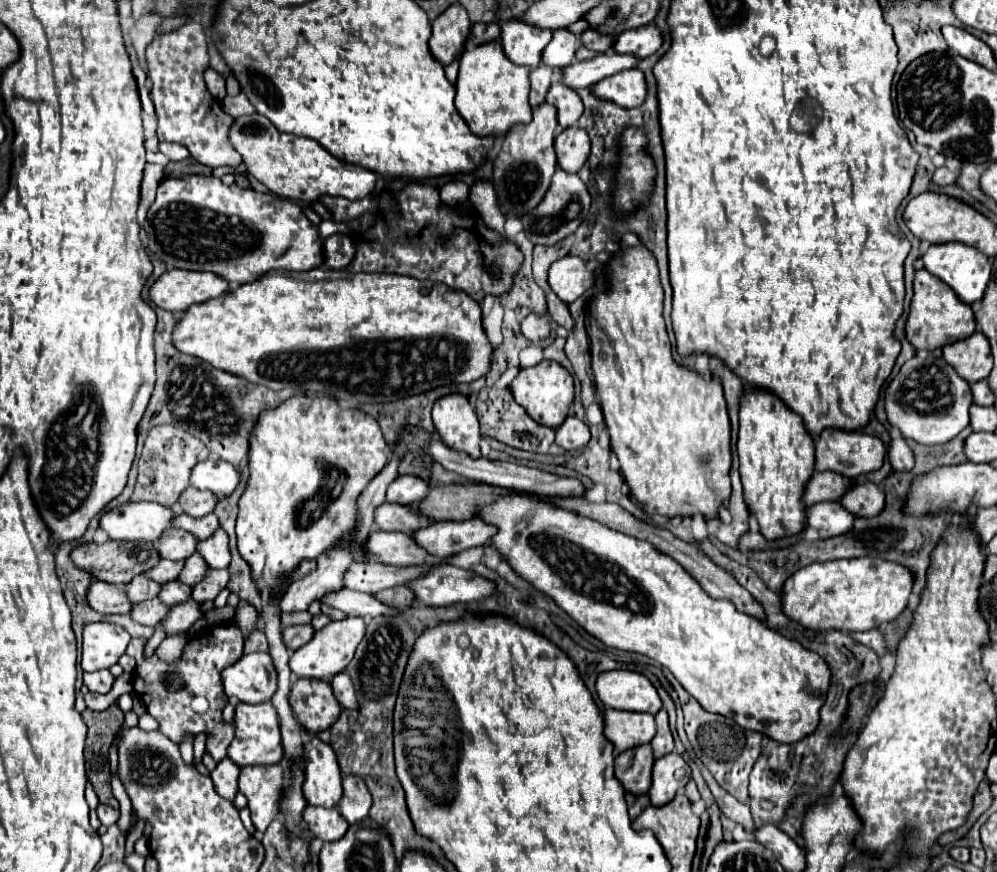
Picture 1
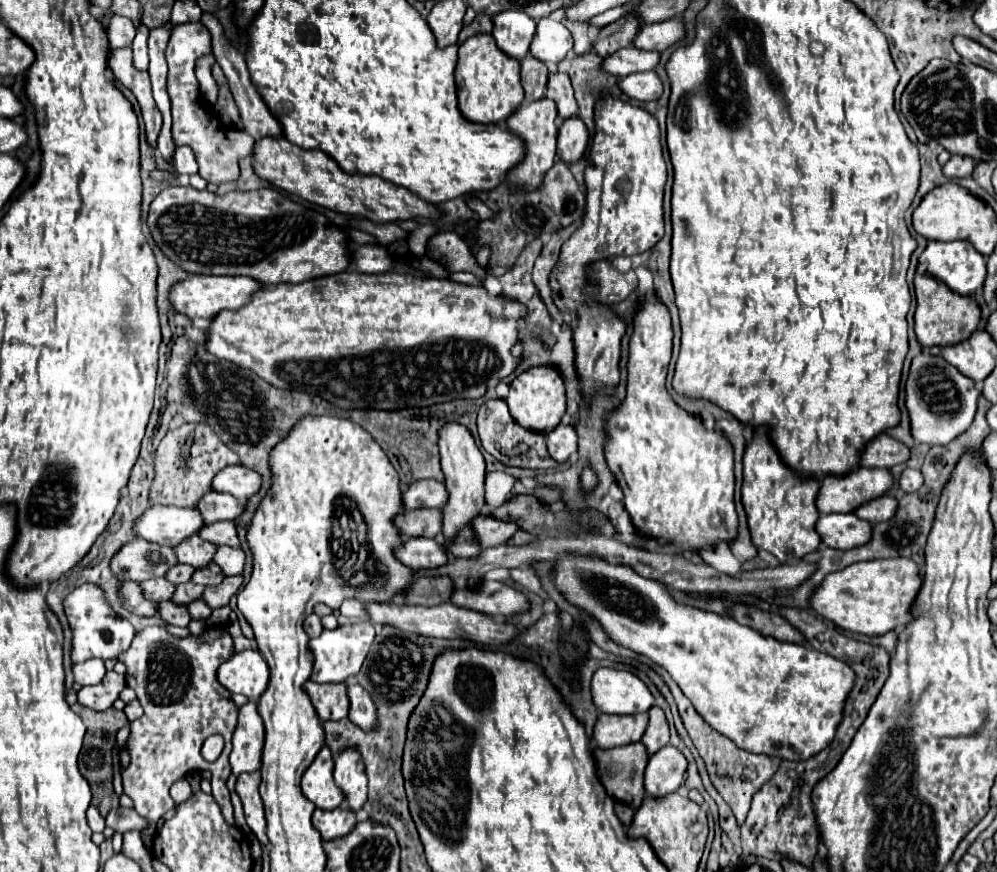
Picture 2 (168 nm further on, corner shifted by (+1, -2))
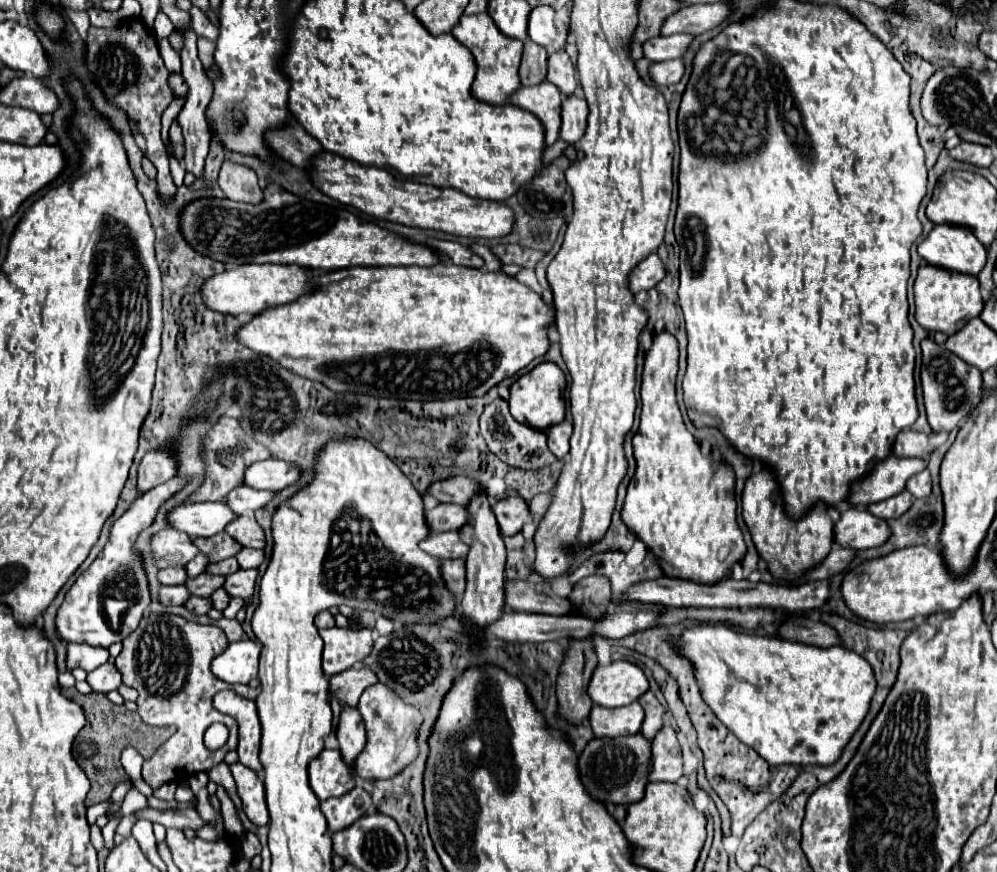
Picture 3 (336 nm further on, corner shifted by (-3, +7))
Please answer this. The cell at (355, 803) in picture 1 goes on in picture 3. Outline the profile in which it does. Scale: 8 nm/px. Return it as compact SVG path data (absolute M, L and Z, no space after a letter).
M343 707L335 735L345 763L353 767L353 759L365 749L365 725L355 707Z

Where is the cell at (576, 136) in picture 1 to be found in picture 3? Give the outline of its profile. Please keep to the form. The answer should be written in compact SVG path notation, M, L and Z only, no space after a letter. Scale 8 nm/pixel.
M571 95L563 99L563 111L561 111L561 131L559 139L563 139L569 145L575 145L577 139L585 133L585 123L587 123L587 103L585 99Z

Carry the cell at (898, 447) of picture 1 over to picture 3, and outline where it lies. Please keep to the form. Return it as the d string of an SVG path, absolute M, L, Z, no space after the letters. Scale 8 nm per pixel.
M929 469L927 471L921 471L917 475L913 475L913 479L909 479L907 483L907 491L913 495L913 497L927 497L931 493L931 477L929 477Z

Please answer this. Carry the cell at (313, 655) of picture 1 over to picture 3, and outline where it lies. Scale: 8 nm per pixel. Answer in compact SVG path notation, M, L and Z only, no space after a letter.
M321 629L319 635L325 641L323 649L323 671L327 677L341 673L357 663L361 663L373 649L373 631L363 629Z

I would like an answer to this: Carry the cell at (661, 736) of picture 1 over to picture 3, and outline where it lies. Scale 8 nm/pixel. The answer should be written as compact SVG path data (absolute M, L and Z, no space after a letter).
M647 691L645 695L641 695L639 703L643 705L645 709L645 719L643 719L643 727L641 727L641 733L647 737L647 739L653 739L657 735L657 731L661 731L663 727L663 715L665 715L665 707L657 701L657 697Z

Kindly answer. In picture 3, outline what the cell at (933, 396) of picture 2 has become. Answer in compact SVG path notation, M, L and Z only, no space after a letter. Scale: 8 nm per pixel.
M933 339L921 341L923 349L923 365L921 365L921 387L923 387L923 401L925 401L925 413L927 421L933 429L933 433L939 431L951 431L955 429L963 417L969 415L973 405L979 399L981 393L981 371L961 361L957 355L947 351L943 345L937 345Z

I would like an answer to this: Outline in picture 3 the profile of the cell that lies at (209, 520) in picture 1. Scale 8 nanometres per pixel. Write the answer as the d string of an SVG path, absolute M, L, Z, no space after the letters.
M239 515L233 523L229 523L229 527L225 527L225 533L231 535L233 539L237 539L237 543L241 543L245 547L255 547L255 549L265 547L263 531L253 517Z

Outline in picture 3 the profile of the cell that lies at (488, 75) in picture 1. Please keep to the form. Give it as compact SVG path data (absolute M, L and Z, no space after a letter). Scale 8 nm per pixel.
M487 13L481 15L463 15L459 23L453 27L453 37L461 41L475 57L477 63L477 75L471 87L471 93L477 101L489 103L489 105L503 105L509 101L509 97L521 87L519 83L519 61L523 53L523 43L517 39L509 39L501 35L497 25Z

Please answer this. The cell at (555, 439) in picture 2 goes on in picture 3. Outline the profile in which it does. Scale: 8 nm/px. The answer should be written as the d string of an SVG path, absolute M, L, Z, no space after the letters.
M561 421L547 429L549 437L549 449L557 459L565 459L569 455L569 439L573 433L573 425L567 421Z

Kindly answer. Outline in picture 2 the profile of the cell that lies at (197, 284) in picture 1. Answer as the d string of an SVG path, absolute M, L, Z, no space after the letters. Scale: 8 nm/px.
M193 274L181 284L173 286L171 300L177 312L189 316L189 318L215 318L221 310L239 310L241 306L251 302L251 296L259 292L263 284L259 280L253 280L249 276L201 276Z

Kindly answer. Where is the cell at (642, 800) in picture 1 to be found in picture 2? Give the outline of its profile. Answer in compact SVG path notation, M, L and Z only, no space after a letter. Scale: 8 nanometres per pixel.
M615 802L615 814L617 814L617 818L621 820L623 826L629 826L631 820L633 820L633 810L629 806L621 804L621 802Z

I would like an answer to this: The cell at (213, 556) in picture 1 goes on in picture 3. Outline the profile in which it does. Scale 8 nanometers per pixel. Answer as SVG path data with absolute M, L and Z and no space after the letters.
M243 547L241 551L237 551L235 555L237 563L241 569L257 569L263 561L263 551L261 549L251 549L251 547Z

